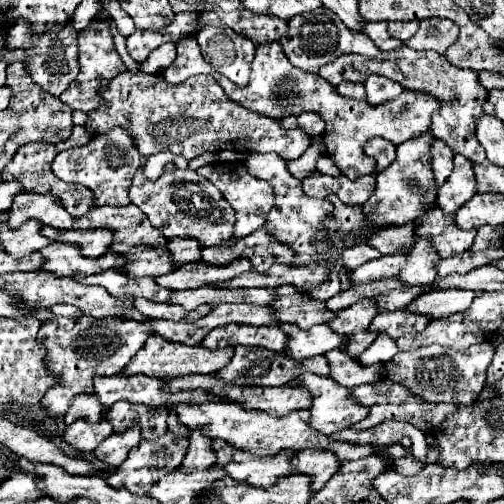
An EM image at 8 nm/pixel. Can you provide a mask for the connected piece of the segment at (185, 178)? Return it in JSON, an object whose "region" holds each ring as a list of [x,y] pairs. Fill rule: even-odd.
{"region":[[[142,168],[136,172],[136,178],[130,186],[130,200],[136,204],[150,220],[152,226],[156,226],[164,238],[174,236],[190,236],[196,238],[202,246],[220,246],[222,242],[230,240],[234,230],[234,210],[224,202],[222,194],[208,182],[206,178],[200,178],[198,182],[190,180],[190,174],[194,170],[174,170],[164,172],[156,182],[150,182],[144,178]]]}

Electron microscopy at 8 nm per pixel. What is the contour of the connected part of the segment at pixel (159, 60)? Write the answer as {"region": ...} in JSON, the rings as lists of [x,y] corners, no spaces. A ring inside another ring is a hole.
{"region":[[[158,48],[150,54],[150,58],[138,66],[140,72],[150,72],[150,74],[160,74],[166,70],[172,62],[176,60],[176,48]]]}

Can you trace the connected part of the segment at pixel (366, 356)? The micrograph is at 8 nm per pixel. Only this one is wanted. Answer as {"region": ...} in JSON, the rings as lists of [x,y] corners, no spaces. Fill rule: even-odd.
{"region":[[[378,334],[378,338],[370,344],[370,348],[366,348],[358,356],[358,362],[362,366],[370,366],[376,362],[388,362],[396,352],[398,352],[396,342],[392,338],[388,338],[388,334]]]}

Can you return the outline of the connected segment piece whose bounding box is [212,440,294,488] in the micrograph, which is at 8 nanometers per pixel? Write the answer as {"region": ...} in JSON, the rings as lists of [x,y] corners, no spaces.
{"region":[[[220,440],[212,442],[212,450],[216,452],[216,464],[222,466],[232,480],[244,482],[248,486],[266,488],[272,486],[278,478],[294,472],[290,464],[292,454],[288,452],[280,452],[278,456],[268,458],[254,458],[252,454],[236,450],[234,446],[228,446]]]}

